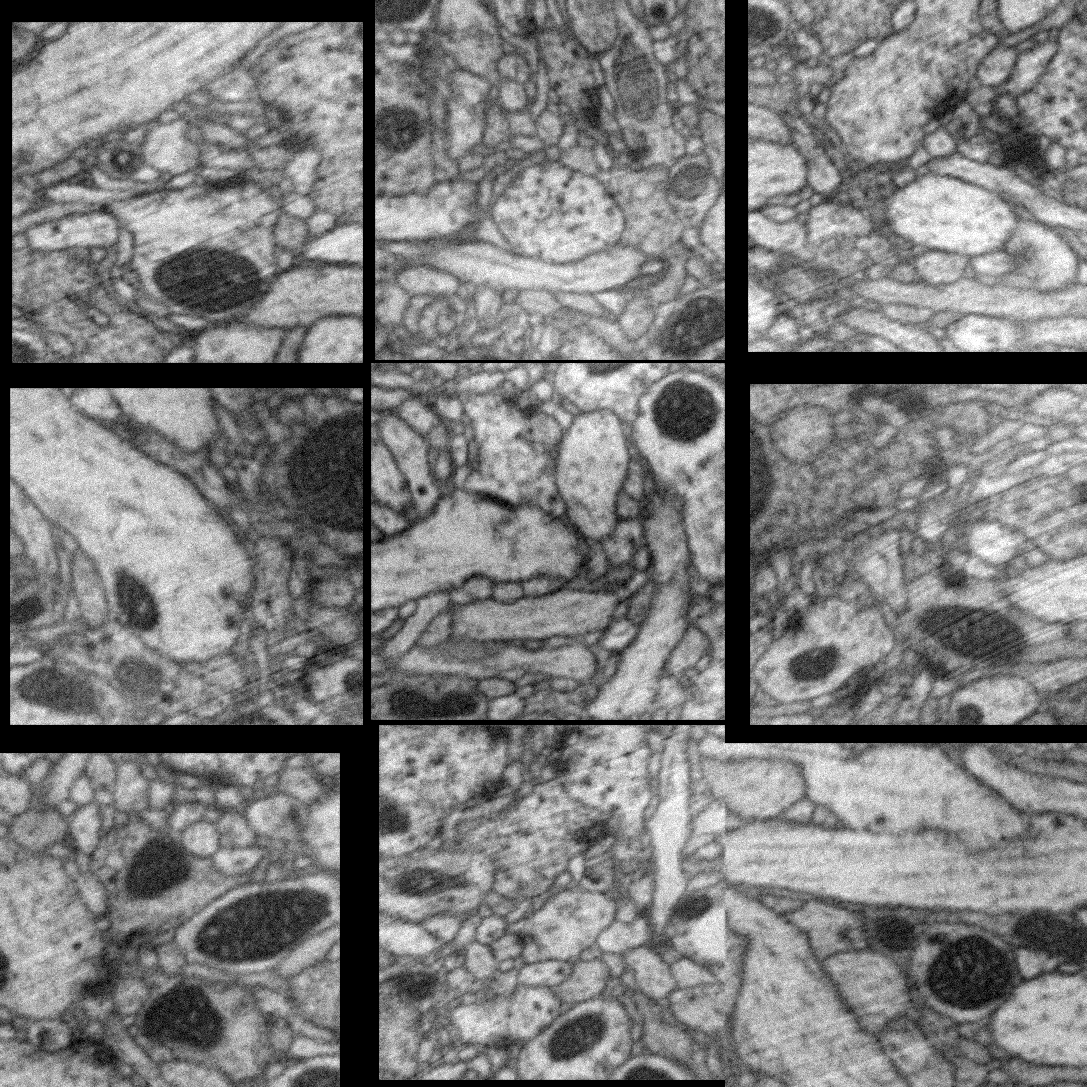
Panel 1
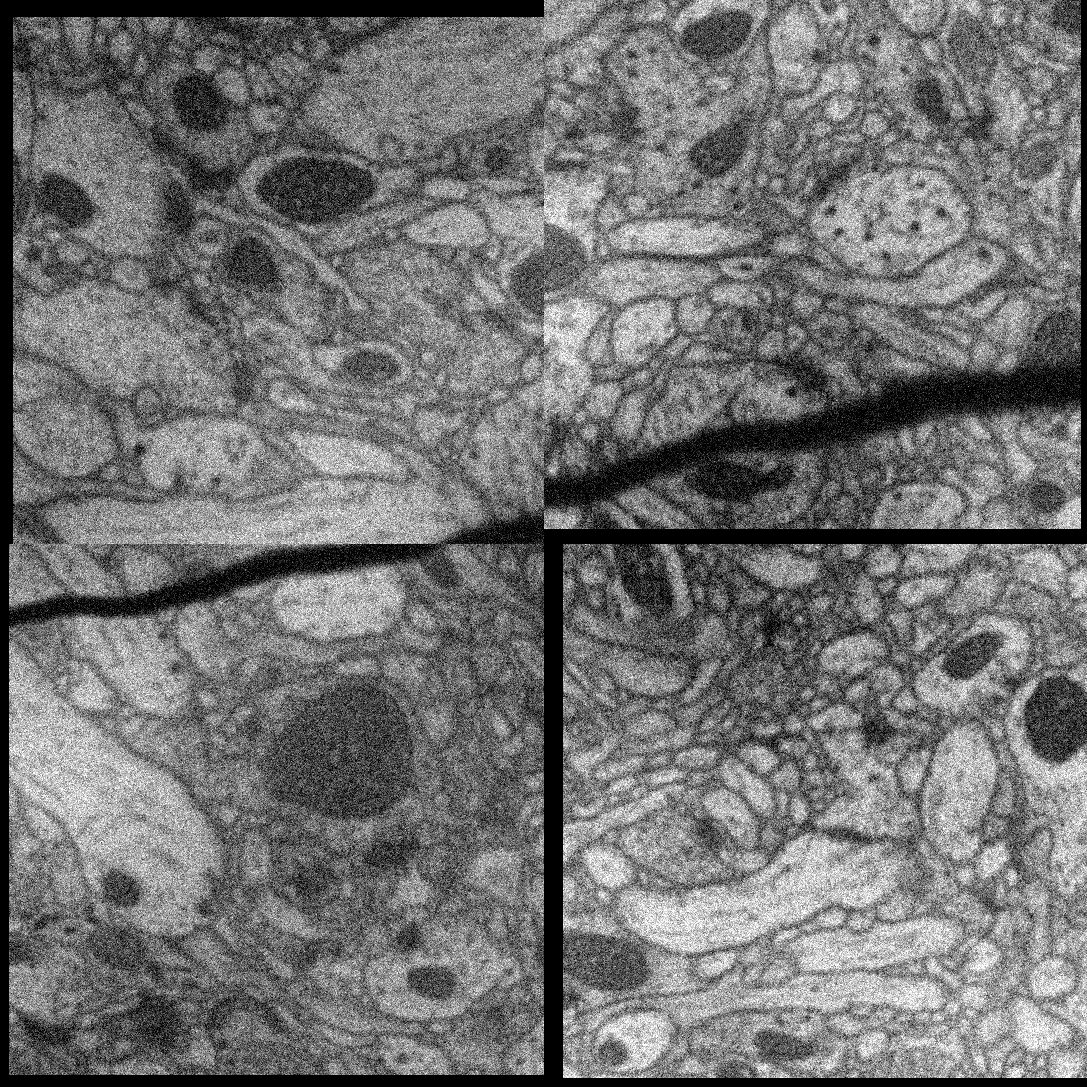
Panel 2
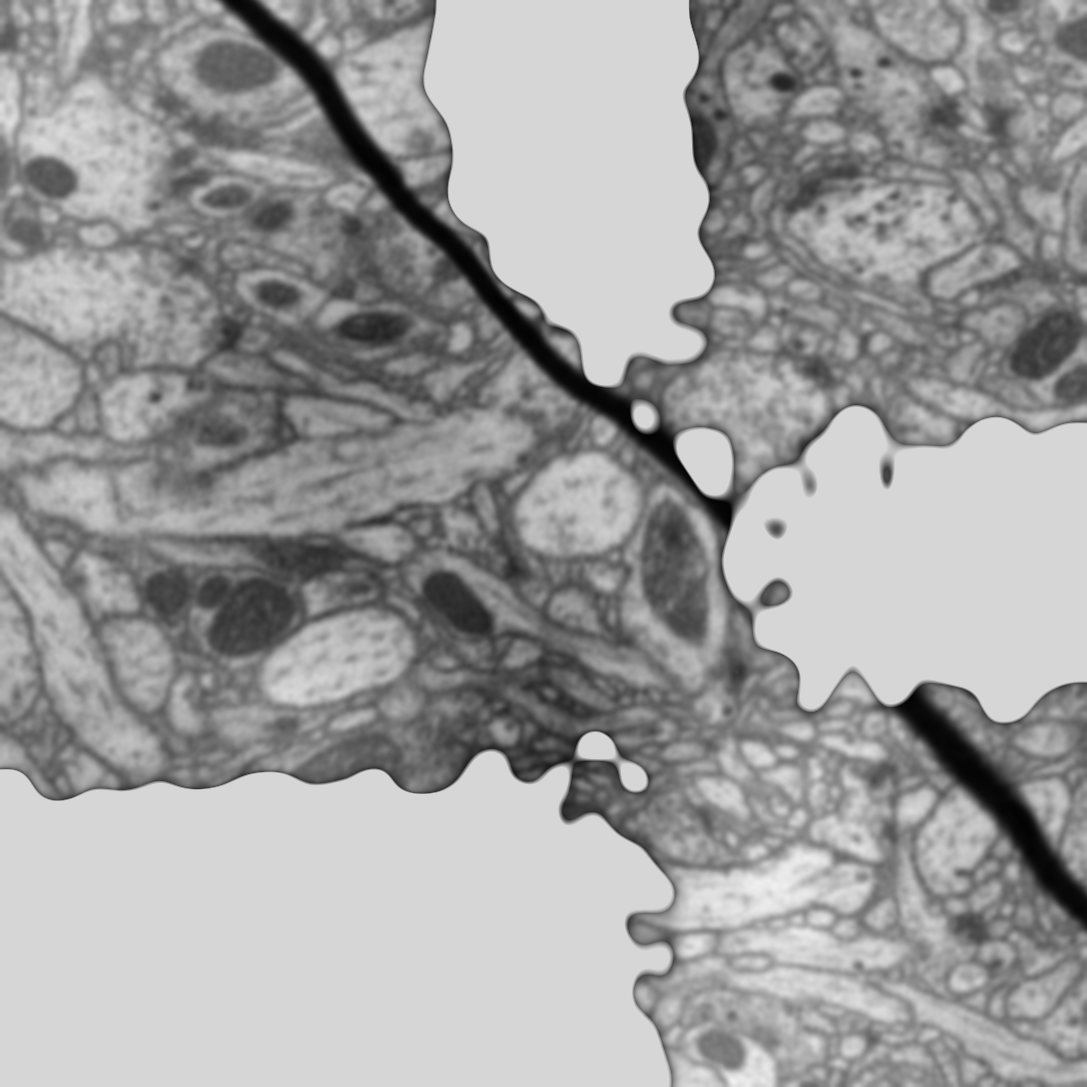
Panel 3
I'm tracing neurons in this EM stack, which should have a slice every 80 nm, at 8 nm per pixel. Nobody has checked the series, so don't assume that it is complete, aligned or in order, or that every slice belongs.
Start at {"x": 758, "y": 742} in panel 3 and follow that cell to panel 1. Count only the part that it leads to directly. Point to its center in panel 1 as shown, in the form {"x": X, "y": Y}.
{"x": 418, "y": 414}

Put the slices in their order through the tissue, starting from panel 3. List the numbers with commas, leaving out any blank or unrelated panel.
3, 2, 1

